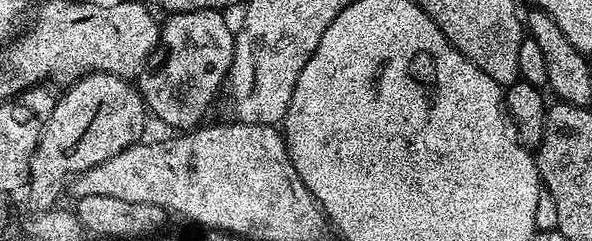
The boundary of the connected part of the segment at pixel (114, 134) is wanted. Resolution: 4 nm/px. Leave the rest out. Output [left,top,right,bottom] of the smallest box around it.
[25,73,147,214]

